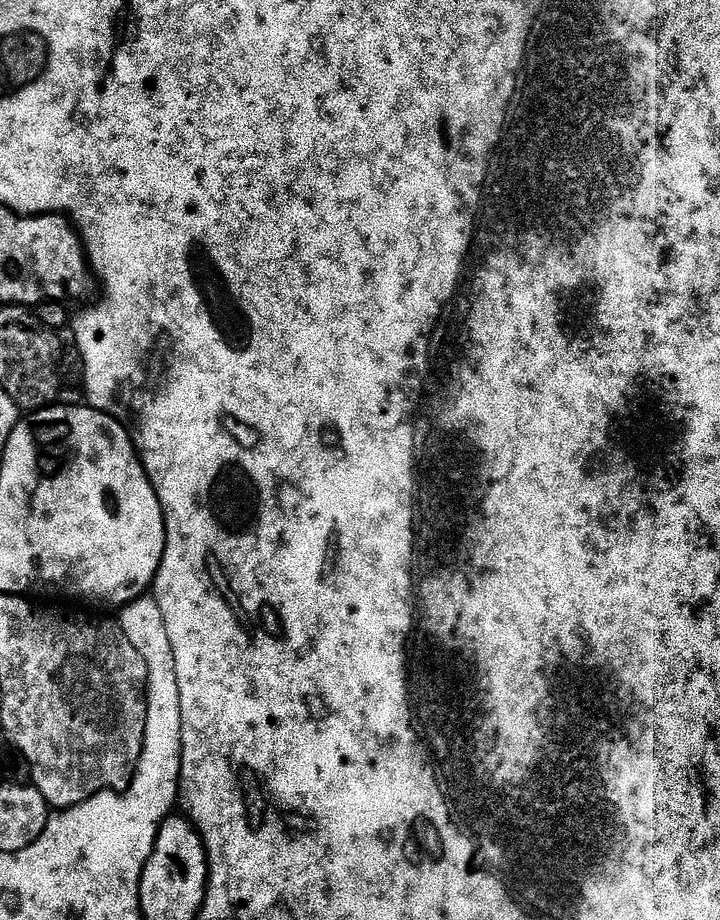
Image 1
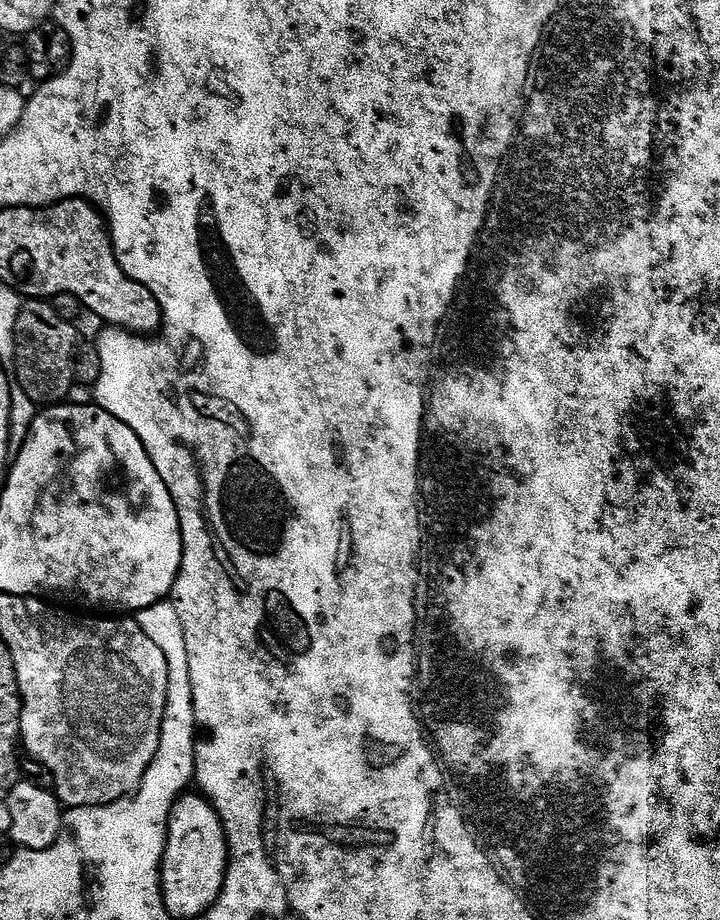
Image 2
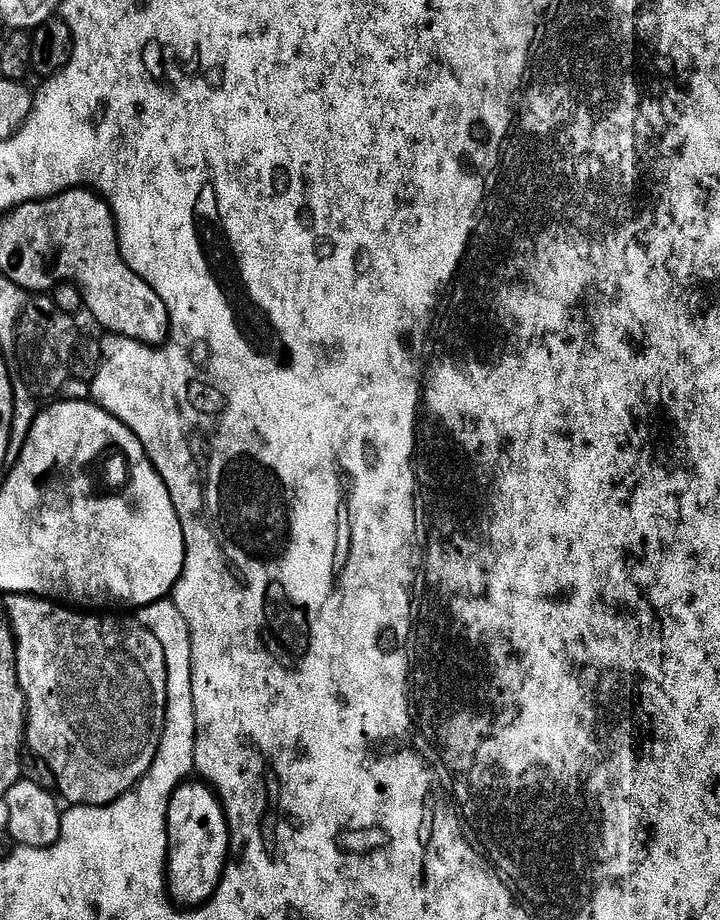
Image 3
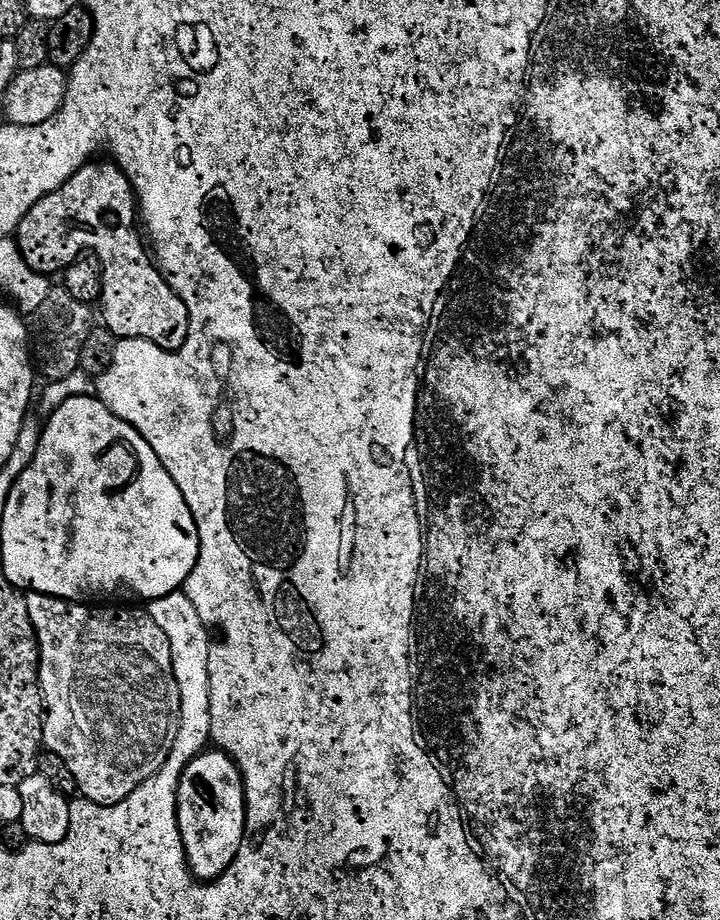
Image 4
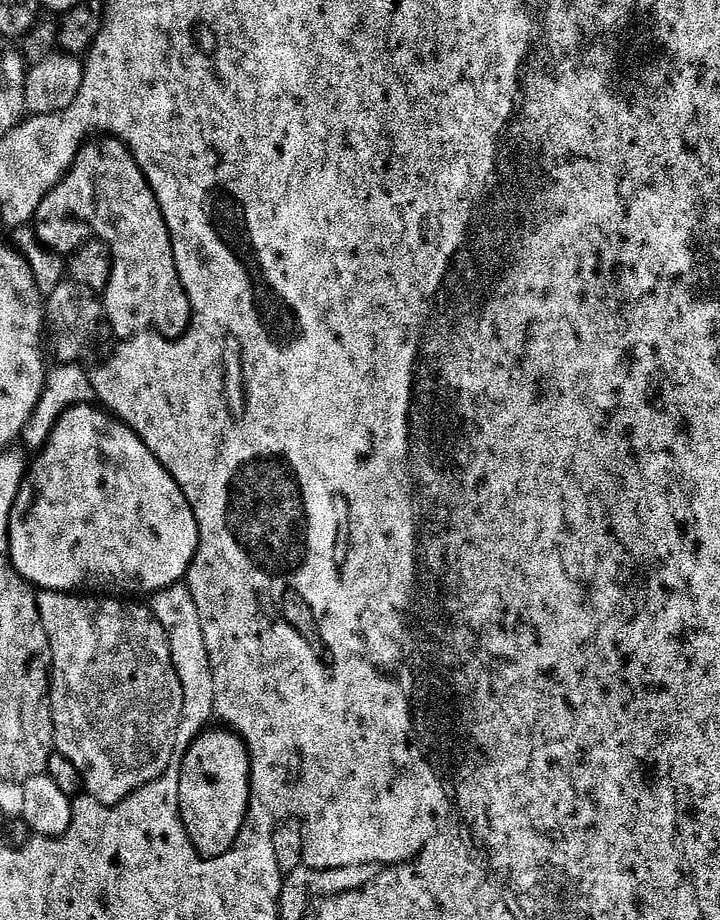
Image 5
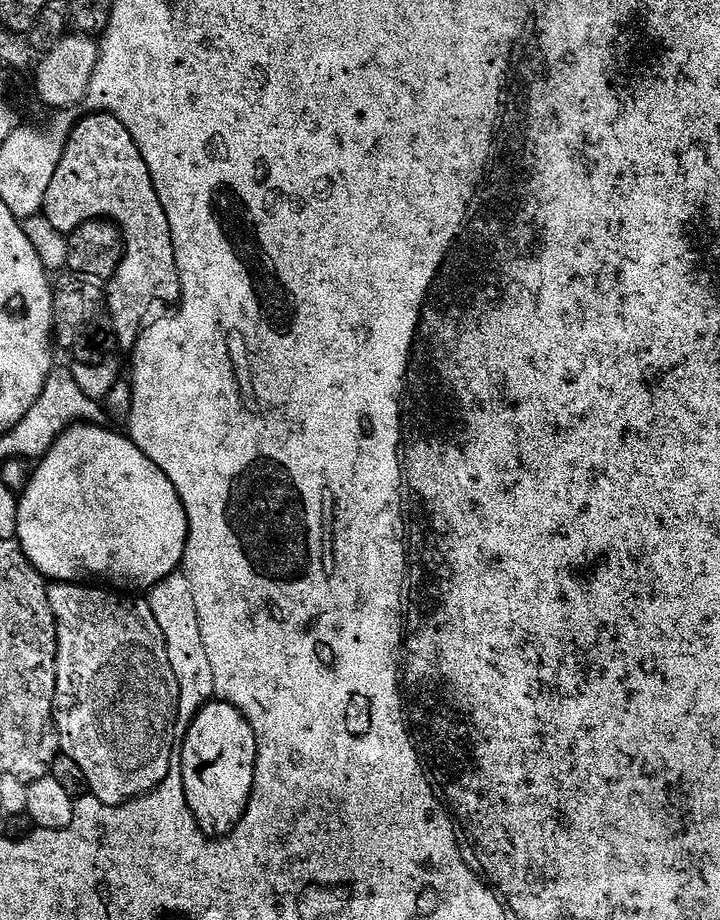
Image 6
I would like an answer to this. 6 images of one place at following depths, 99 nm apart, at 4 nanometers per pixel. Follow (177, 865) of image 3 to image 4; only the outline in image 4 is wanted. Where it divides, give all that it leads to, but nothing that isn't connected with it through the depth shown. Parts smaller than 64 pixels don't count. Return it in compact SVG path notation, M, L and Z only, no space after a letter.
M204 750L193 757L180 774L175 807L188 871L201 882L215 880L234 862L244 836L244 786L231 757L219 750Z

